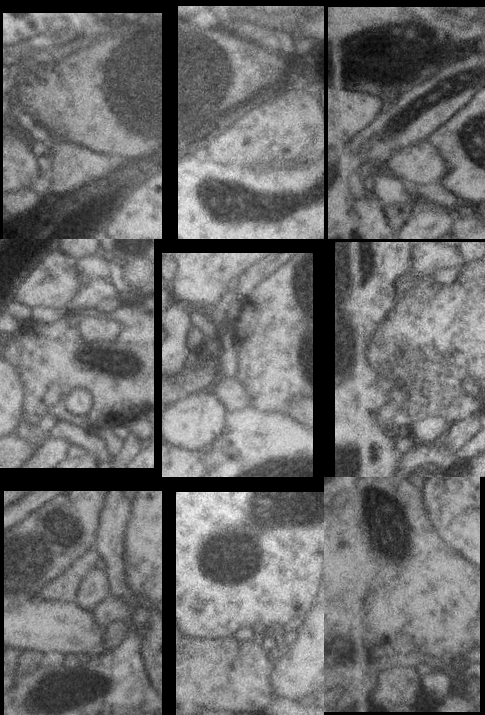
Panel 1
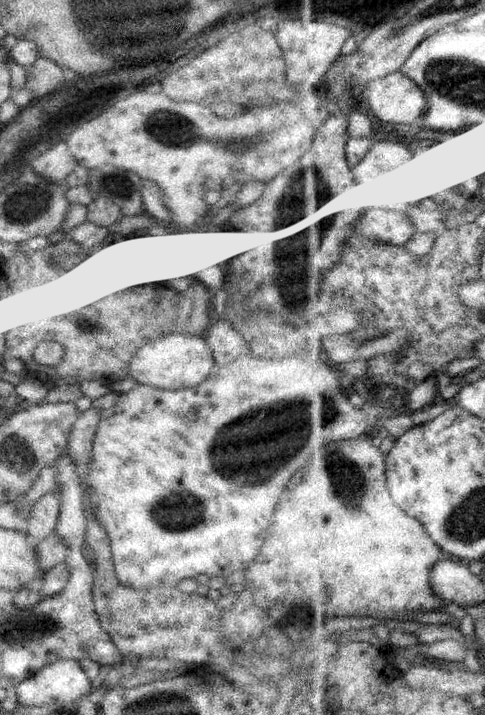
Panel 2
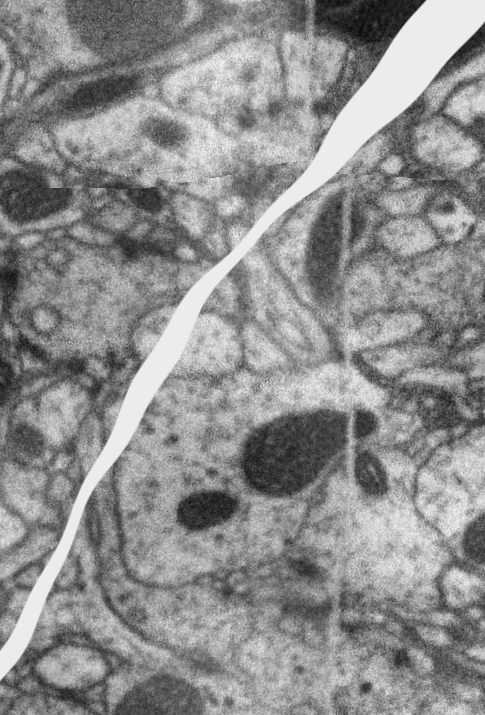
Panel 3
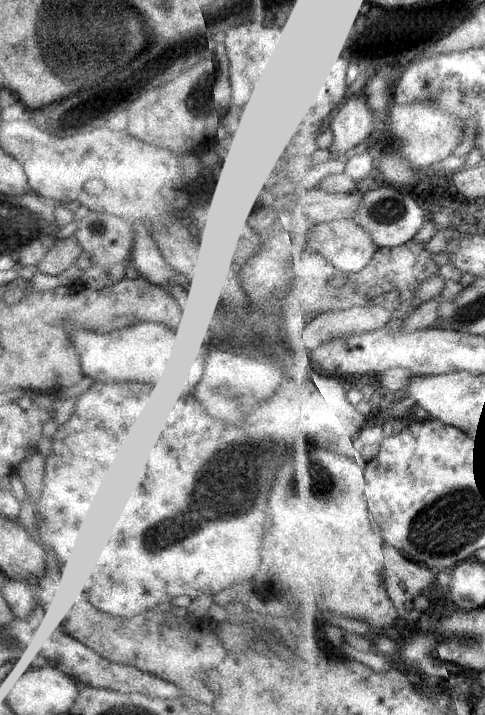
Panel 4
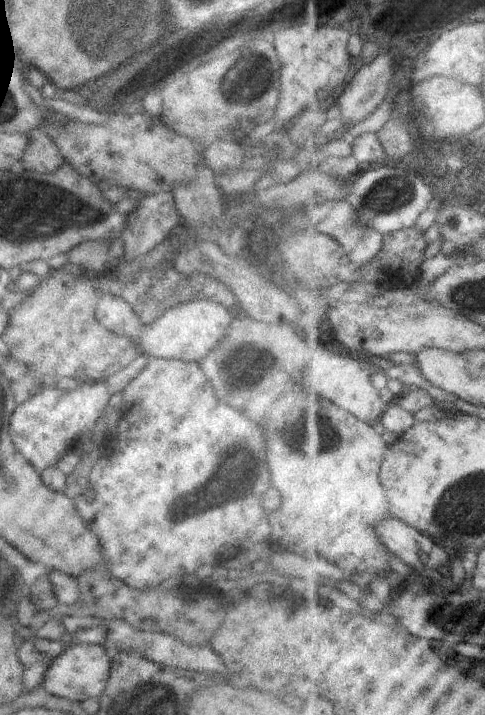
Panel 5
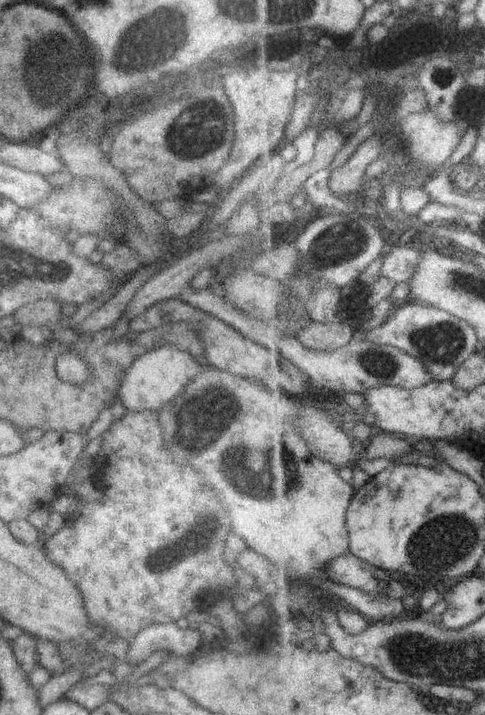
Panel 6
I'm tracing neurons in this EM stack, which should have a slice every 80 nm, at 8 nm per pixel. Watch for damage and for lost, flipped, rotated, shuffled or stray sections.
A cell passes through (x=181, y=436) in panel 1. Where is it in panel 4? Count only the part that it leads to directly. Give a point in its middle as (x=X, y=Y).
(x=148, y=353)

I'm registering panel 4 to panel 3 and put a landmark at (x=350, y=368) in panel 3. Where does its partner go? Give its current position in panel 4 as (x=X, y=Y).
(x=302, y=385)

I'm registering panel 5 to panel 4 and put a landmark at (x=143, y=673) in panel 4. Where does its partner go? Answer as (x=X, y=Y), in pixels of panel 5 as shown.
(x=163, y=643)

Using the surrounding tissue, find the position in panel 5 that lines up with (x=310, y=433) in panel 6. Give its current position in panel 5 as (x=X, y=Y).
(x=345, y=387)

